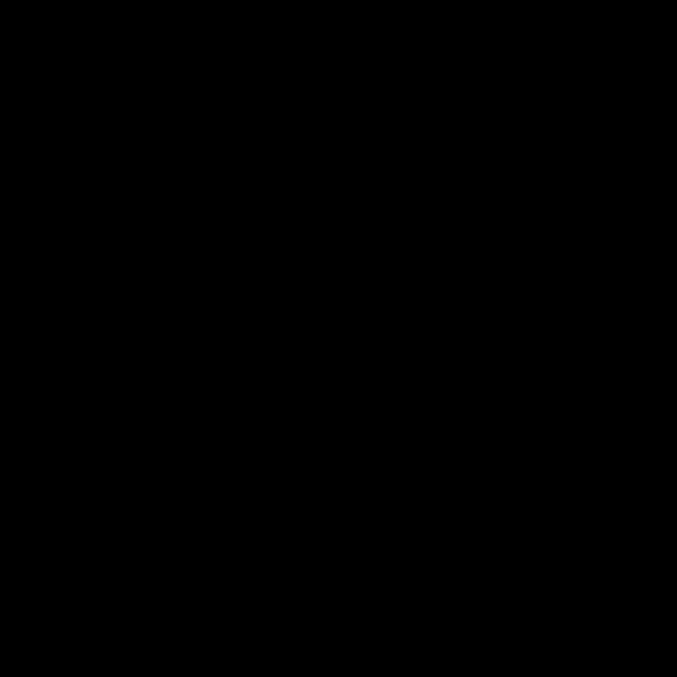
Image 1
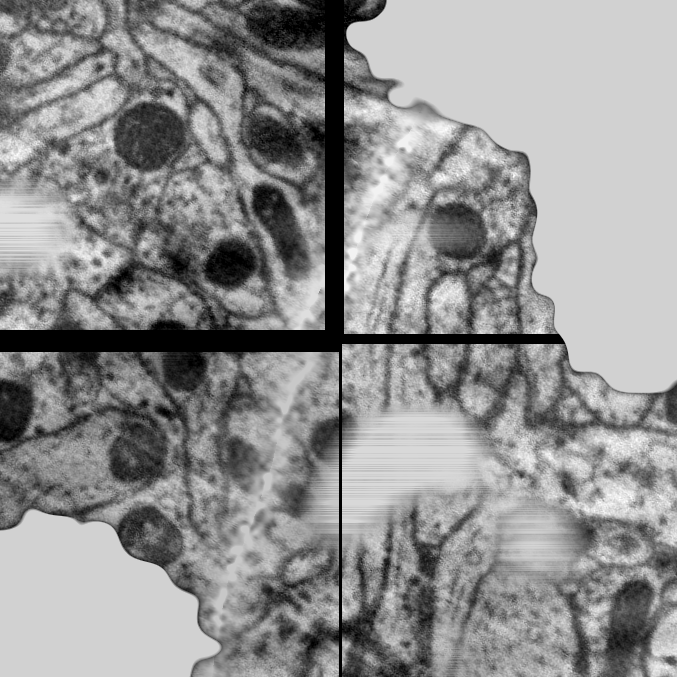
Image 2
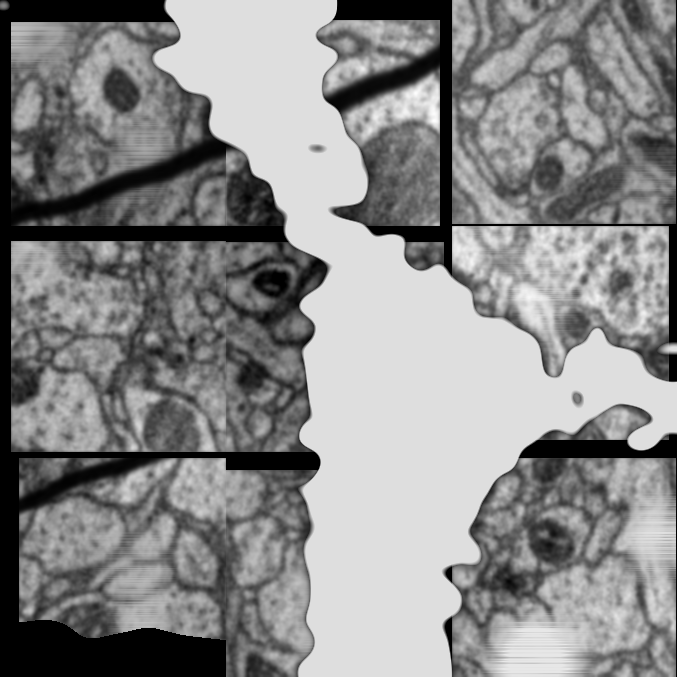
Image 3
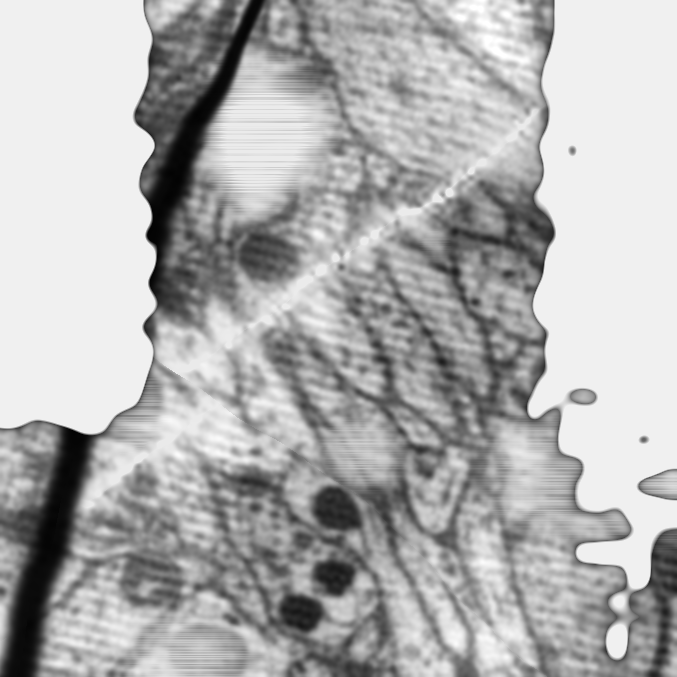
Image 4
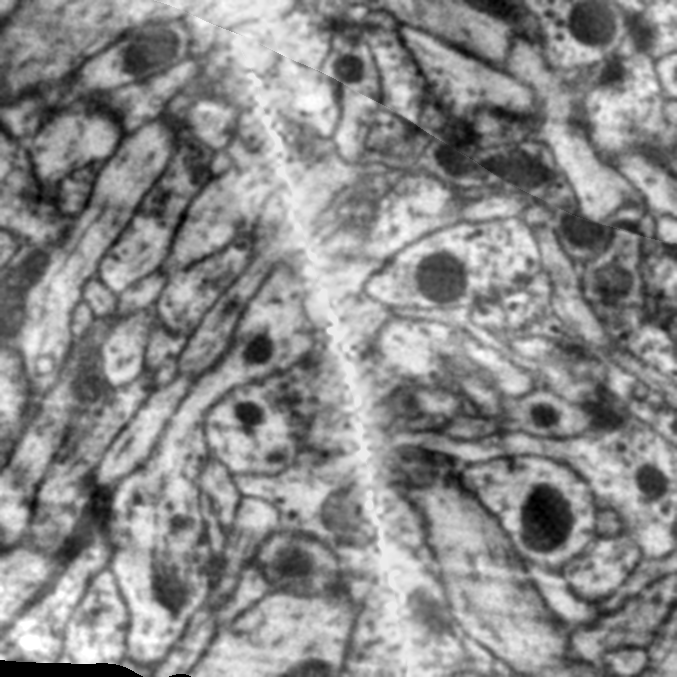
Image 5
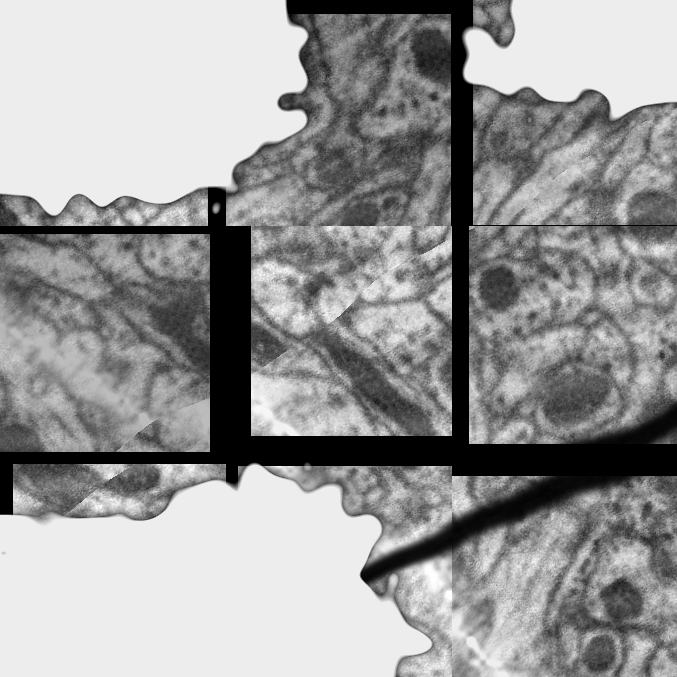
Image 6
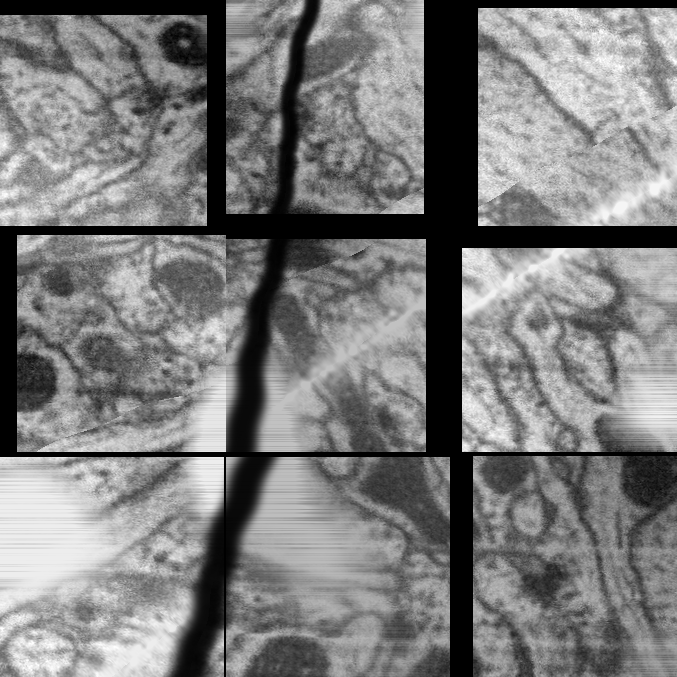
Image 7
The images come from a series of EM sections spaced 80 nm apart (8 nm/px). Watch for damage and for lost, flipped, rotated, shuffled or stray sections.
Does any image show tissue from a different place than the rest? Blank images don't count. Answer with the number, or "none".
3

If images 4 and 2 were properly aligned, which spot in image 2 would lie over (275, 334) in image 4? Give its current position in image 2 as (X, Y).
(405, 309)

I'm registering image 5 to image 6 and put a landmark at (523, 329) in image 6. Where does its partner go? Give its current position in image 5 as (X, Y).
(449, 236)

